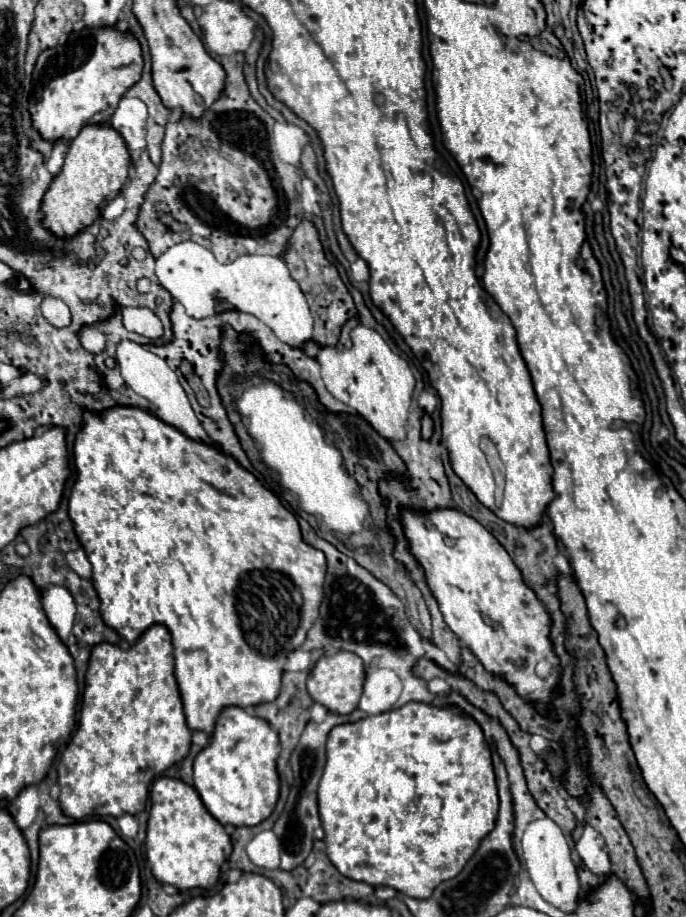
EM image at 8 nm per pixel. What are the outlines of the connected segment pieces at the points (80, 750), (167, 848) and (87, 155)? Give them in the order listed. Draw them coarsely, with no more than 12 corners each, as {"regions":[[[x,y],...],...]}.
{"regions":[[[168,628],[96,644],[58,764],[74,820],[188,754]],[[182,780],[150,788],[146,858],[162,884],[212,888],[232,854]],[[84,126],[42,200],[42,226],[72,238],[128,180],[118,132]]]}

